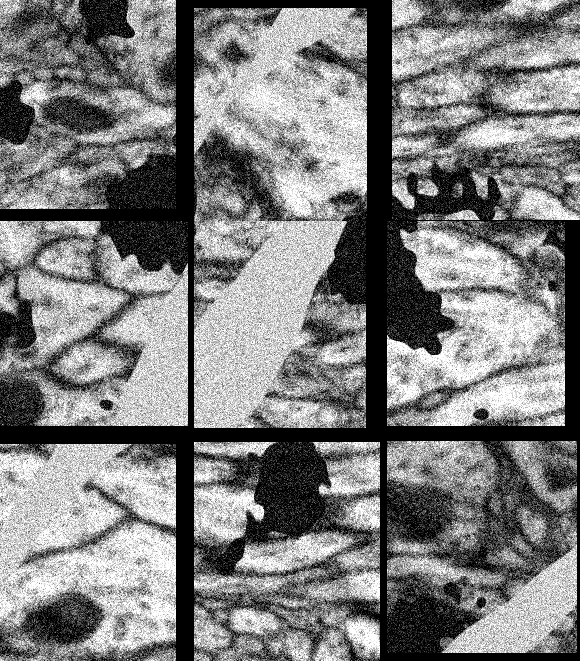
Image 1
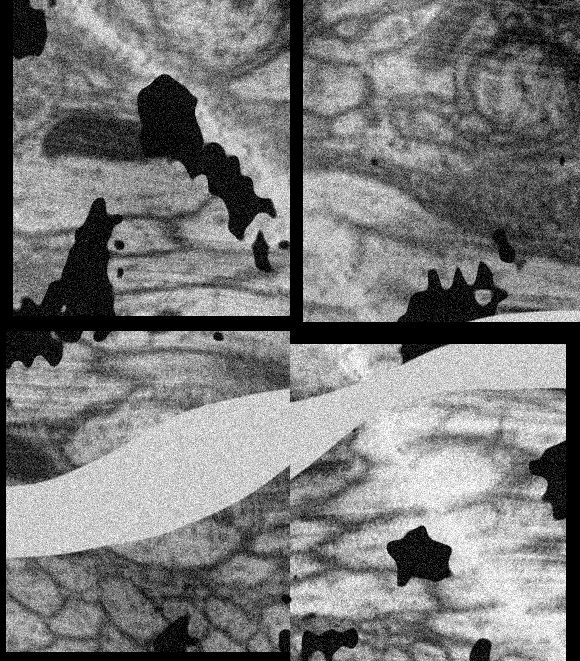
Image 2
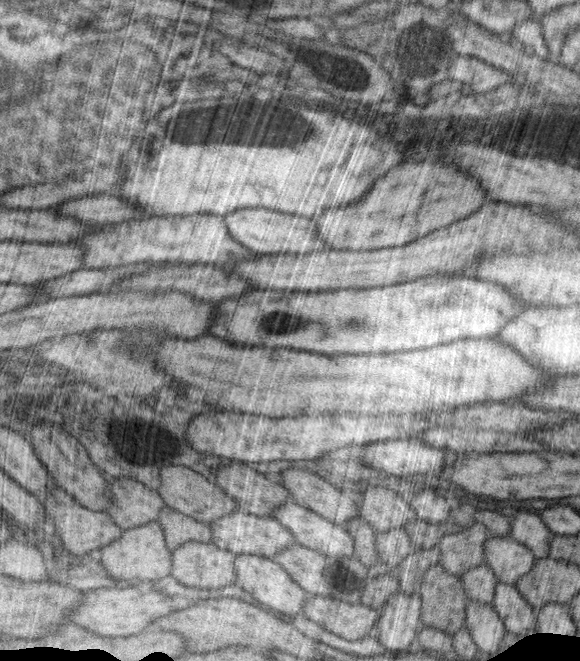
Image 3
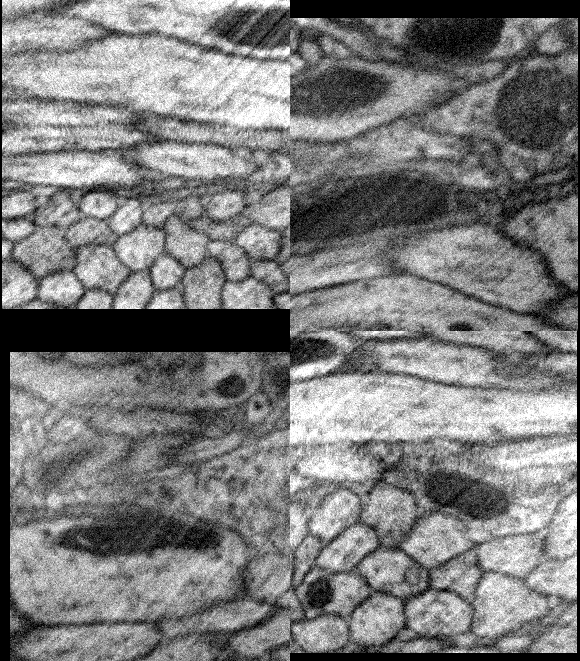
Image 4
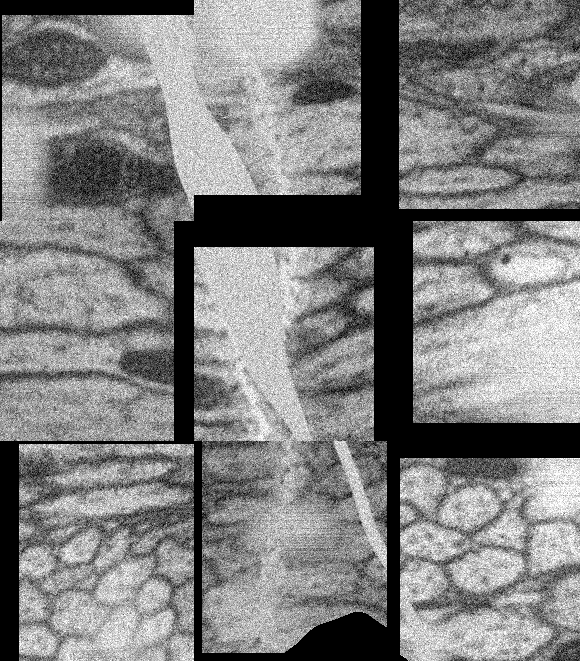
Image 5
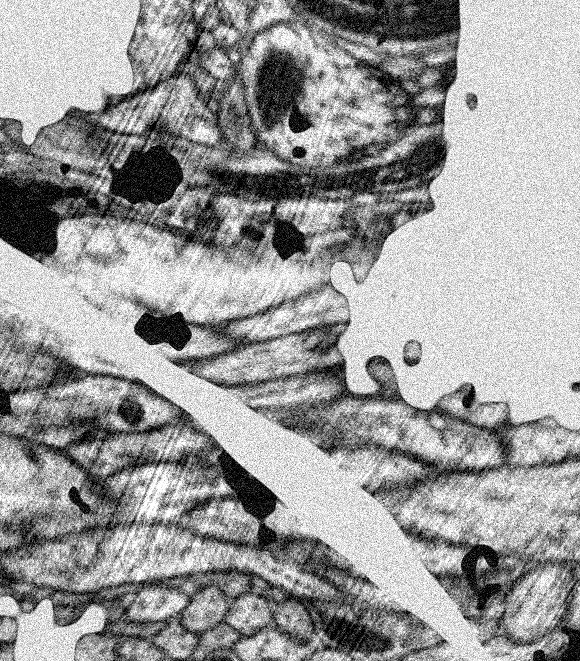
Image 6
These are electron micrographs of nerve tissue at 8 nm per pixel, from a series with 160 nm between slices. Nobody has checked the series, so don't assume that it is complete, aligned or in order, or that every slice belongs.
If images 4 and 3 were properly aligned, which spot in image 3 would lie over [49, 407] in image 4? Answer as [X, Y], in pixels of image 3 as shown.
[340, 13]

